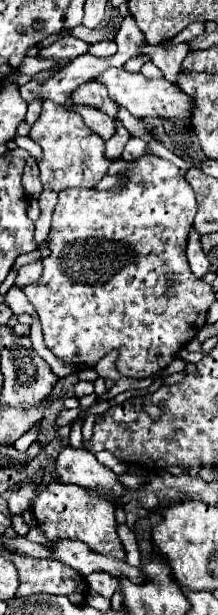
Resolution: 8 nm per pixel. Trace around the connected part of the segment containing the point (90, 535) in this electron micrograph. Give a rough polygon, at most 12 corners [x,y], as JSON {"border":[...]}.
{"border":[[48,484],[32,506],[48,540],[124,560],[112,502]]}

